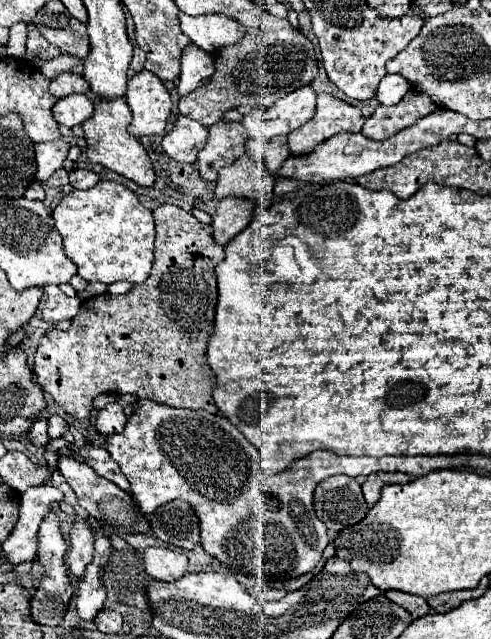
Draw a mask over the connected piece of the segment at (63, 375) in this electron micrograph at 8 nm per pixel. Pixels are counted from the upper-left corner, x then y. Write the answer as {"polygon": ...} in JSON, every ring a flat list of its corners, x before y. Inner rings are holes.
{"polygon":[[174,204,158,206,154,210,154,222,156,252,148,280,144,284,134,284,128,294,100,294,84,300,76,318,72,318,68,332,52,328,38,344,34,372,38,374,42,388,76,420,90,418,90,406,98,394,134,394,174,408,218,412,212,398,216,378,206,362,206,346,210,334,214,334,214,312,218,302,214,268,224,258,224,248,214,242,210,224,202,224,190,212]]}

